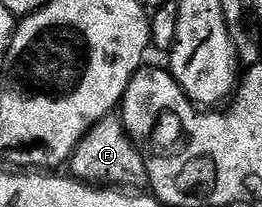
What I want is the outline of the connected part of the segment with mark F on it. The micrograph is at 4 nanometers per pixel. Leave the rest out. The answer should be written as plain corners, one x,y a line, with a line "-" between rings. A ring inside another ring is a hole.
111,114
97,120
80,138
68,161
68,172
75,180
95,186
125,186
142,190
148,184
148,170
142,152
117,115
-
70,168
70,169
69,169

